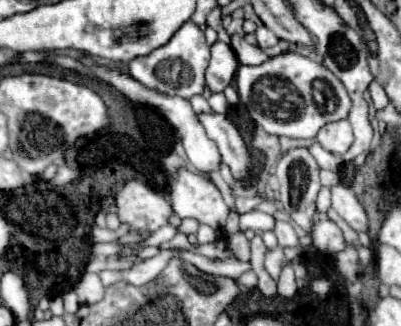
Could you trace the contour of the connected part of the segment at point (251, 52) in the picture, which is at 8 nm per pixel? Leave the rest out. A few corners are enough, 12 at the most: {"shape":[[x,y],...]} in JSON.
{"shape":[[231,37],[241,65],[261,65],[269,55],[257,45]]}

